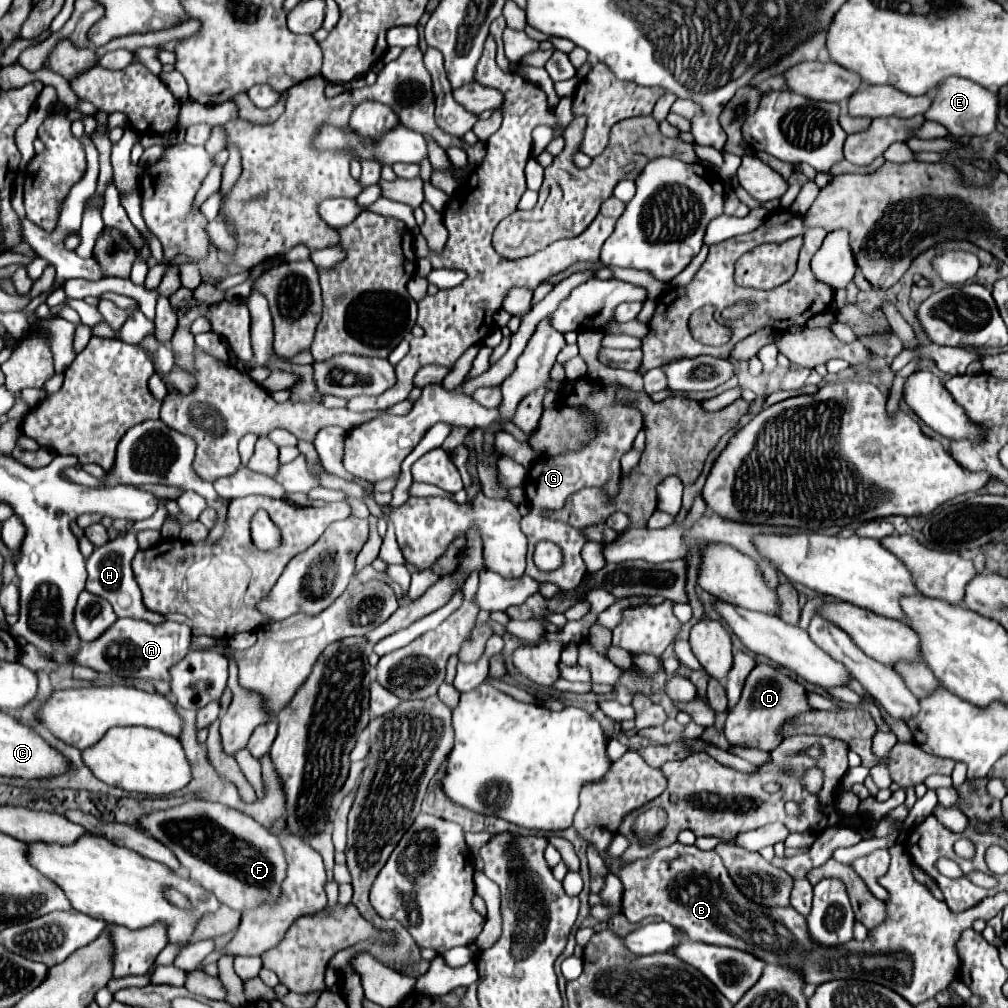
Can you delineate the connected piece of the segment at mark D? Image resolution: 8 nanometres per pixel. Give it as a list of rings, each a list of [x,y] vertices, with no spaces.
[[[759,664],[757,670],[751,672],[751,678],[747,678],[747,684],[743,688],[743,698],[739,704],[729,712],[727,724],[725,724],[725,736],[731,746],[745,744],[749,748],[761,748],[761,750],[773,750],[779,742],[779,728],[795,718],[797,714],[809,710],[805,690],[799,682],[791,680],[787,674],[767,666]]]

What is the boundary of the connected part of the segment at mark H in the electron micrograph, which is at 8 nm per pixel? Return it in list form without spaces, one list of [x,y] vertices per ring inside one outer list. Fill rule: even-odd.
[[[123,536],[123,538],[117,538],[113,542],[107,542],[99,548],[95,548],[91,558],[87,560],[87,574],[89,574],[87,590],[91,594],[107,598],[119,618],[133,618],[133,620],[145,620],[149,624],[163,624],[165,616],[147,610],[141,602],[141,590],[139,590],[139,586],[133,578],[133,570],[131,570],[131,560],[137,550],[139,550],[137,540],[133,536]]]

